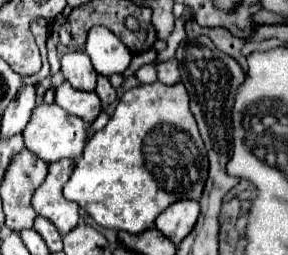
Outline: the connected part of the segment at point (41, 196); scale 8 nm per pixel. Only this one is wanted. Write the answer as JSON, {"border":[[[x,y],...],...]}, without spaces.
{"border":[[[61,159],[49,165],[49,173],[33,195],[33,209],[37,215],[47,217],[63,235],[79,223],[79,205],[63,197],[63,185],[75,169],[73,159]]]}

